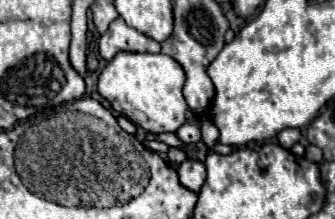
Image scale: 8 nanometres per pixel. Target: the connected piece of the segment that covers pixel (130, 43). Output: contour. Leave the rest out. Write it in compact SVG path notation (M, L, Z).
M116 18L106 34L102 34L98 42L100 56L104 60L112 60L116 52L130 50L130 52L160 52L160 44L146 34L138 32L136 28L128 26L122 18Z

